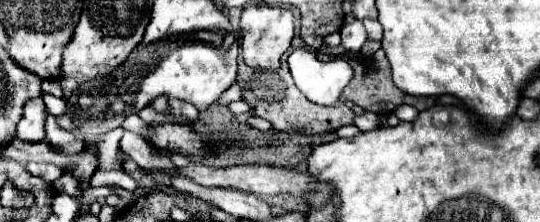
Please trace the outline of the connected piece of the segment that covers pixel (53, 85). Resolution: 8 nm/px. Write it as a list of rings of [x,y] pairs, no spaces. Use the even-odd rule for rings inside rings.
[[[45,79],[41,85],[42,92],[52,94],[67,102],[67,98],[63,95],[61,85],[57,79]]]

